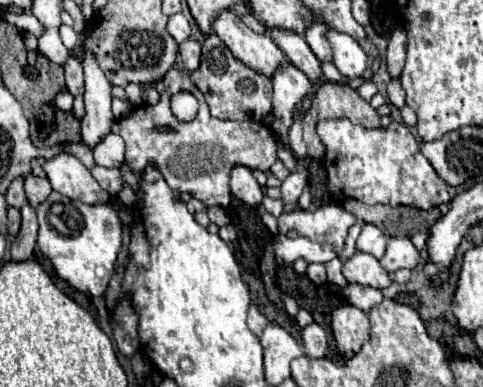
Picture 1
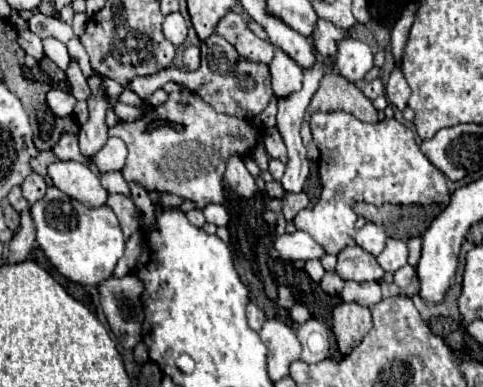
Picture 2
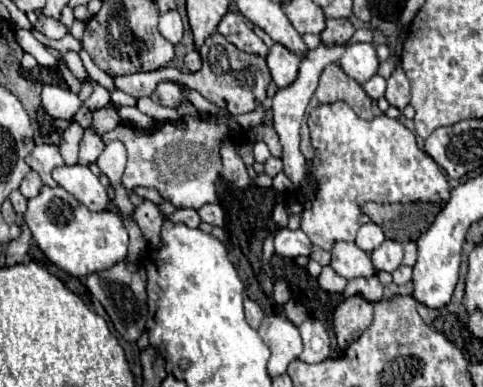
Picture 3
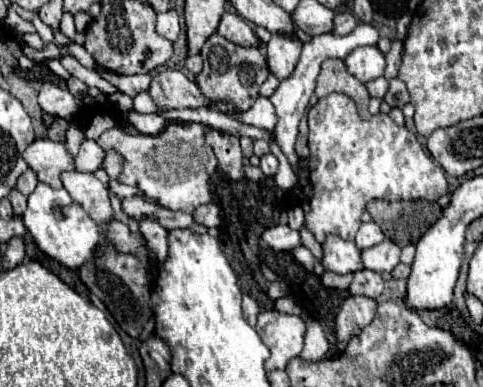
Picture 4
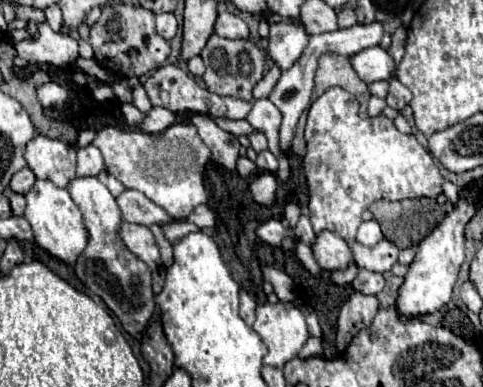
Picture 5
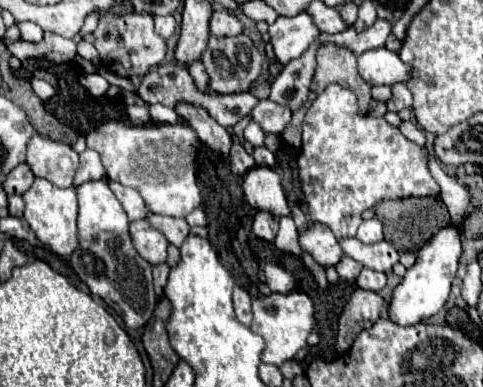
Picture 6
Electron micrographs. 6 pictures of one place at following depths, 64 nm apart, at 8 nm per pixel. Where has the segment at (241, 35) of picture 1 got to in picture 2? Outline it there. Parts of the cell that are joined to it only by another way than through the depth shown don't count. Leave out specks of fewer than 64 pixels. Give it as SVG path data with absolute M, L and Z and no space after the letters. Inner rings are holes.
M228 12L216 26L216 34L220 34L224 40L228 40L240 56L246 60L256 60L260 64L270 64L274 56L274 46L268 40L258 38L244 18L236 12Z

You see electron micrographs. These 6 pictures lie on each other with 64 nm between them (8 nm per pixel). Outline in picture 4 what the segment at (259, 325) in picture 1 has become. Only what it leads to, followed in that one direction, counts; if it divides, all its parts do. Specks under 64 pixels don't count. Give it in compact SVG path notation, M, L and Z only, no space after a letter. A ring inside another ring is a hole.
M244 296L242 298L242 310L244 310L244 318L250 326L256 326L256 318L260 314L260 306L250 298L250 296Z

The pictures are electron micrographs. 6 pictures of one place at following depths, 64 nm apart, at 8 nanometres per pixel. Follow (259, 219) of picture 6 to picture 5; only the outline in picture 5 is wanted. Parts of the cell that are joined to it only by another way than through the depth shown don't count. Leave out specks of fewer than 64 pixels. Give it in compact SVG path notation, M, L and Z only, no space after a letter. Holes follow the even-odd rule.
M268 220L268 222L260 224L256 234L258 234L260 240L268 242L270 246L282 246L284 238L288 236L288 228L282 222L278 222L278 220Z

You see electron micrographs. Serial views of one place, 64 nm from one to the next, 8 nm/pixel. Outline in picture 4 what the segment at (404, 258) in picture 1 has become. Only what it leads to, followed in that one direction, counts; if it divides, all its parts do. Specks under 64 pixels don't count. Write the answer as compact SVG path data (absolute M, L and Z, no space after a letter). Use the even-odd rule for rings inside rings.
M384 240L374 248L362 250L362 262L374 272L392 272L400 262L400 246L392 240Z

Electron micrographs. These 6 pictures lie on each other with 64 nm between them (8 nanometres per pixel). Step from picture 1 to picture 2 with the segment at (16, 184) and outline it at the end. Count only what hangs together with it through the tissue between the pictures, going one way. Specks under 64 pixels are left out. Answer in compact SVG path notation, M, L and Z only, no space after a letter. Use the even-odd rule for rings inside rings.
M20 186L10 190L10 194L8 194L8 202L12 204L12 208L14 208L16 212L22 212L22 210L30 208L30 204L28 204L28 202L24 200L24 196L22 196L22 188L20 188Z

